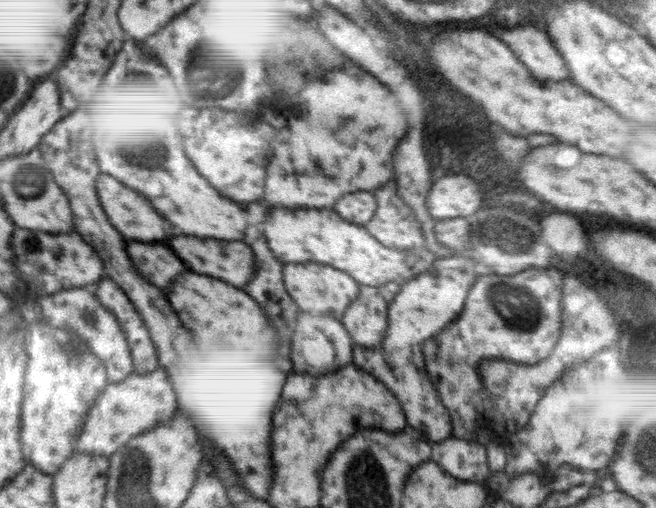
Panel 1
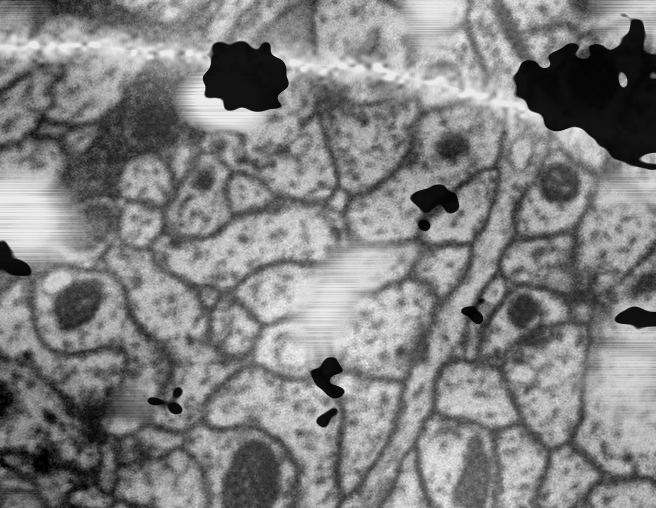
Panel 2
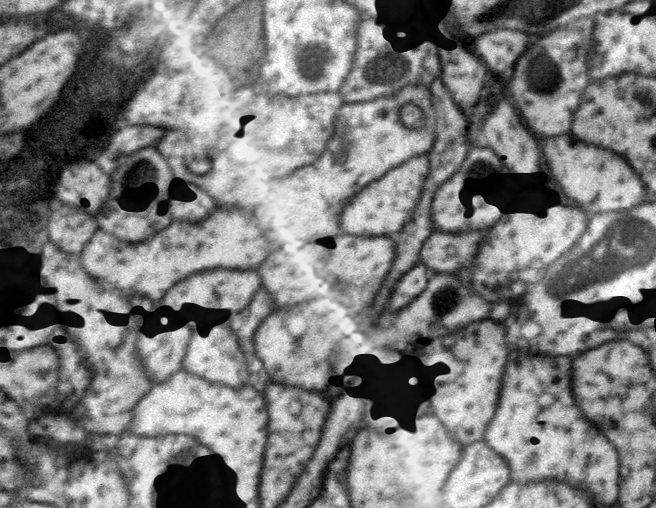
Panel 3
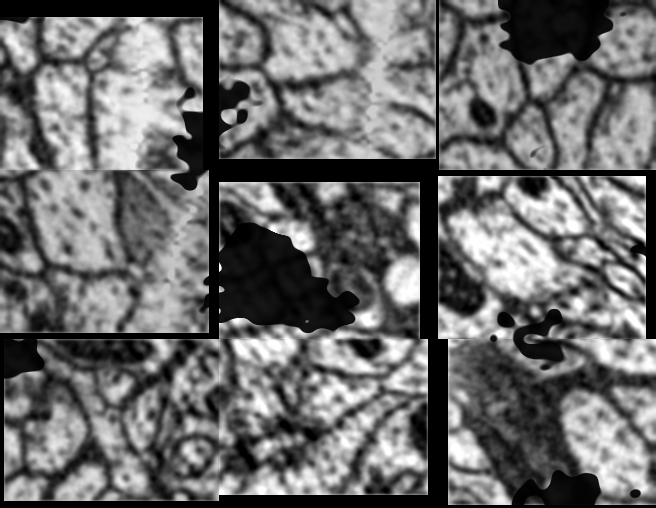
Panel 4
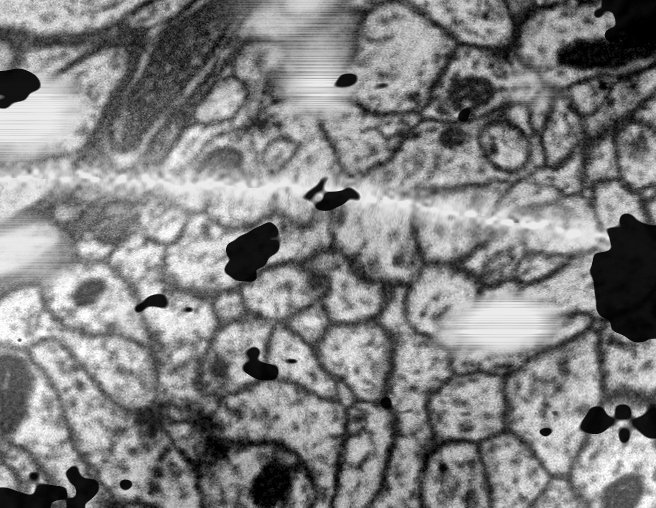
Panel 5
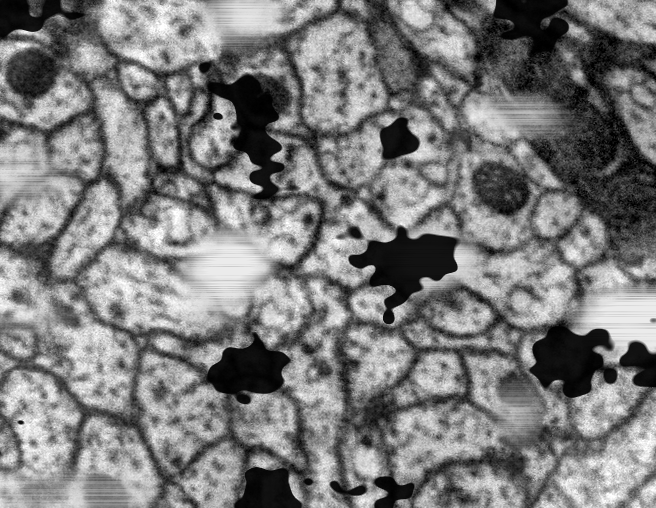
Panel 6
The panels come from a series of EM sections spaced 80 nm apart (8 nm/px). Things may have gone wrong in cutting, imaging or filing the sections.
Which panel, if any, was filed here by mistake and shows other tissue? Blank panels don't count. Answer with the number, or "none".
none

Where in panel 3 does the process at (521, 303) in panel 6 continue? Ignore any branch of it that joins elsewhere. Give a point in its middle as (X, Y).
(228, 238)

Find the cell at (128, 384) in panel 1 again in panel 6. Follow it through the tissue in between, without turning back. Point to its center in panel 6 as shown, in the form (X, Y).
(260, 416)

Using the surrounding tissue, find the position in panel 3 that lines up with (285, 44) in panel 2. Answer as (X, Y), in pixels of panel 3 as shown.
(236, 28)

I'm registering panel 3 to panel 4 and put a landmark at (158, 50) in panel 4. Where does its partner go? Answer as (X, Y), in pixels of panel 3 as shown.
(196, 359)

